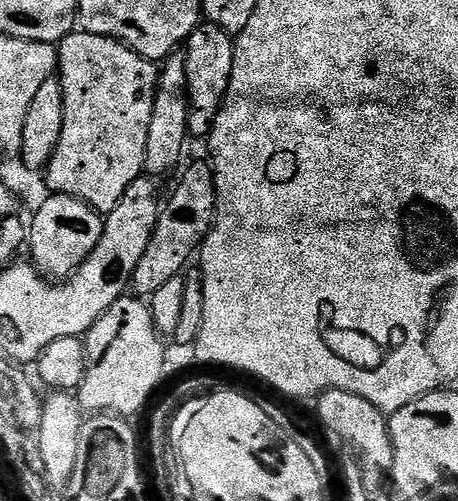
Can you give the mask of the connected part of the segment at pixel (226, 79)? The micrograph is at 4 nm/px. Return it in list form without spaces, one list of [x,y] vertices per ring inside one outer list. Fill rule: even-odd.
[[[208,23],[198,25],[183,46],[185,70],[187,71],[187,95],[189,96],[189,137],[208,138],[215,123],[215,115],[219,115],[221,100],[227,95],[227,83],[231,83],[231,63],[235,63],[234,34],[223,31],[223,27],[215,27]]]

